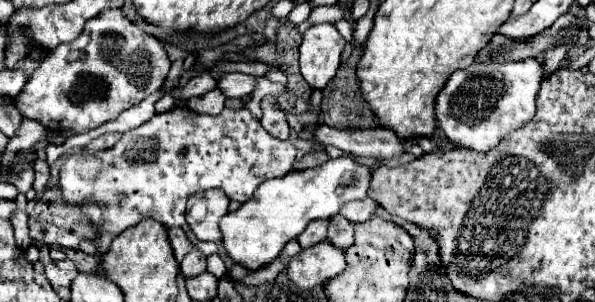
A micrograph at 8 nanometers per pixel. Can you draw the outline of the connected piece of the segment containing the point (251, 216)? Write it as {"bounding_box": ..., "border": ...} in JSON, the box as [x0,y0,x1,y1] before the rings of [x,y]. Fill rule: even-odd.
{"bounding_box":[220,156,370,272],"border":[[[350,156],[328,160],[318,168],[304,172],[290,172],[282,178],[272,178],[254,192],[254,196],[244,202],[236,212],[226,214],[220,220],[222,244],[232,262],[254,272],[270,264],[284,246],[304,232],[308,222],[318,218],[330,218],[338,214],[340,206],[350,200],[366,198],[370,182],[370,170]]]}

